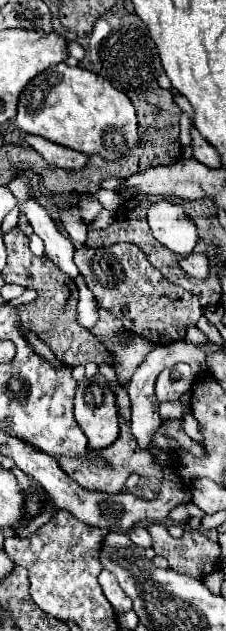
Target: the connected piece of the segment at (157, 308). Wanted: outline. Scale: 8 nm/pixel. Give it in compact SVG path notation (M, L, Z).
M115 243L113 247L91 249L81 245L75 251L75 263L85 277L101 307L109 309L123 327L151 343L173 343L185 339L185 327L195 325L203 309L193 293L167 281L133 243Z

